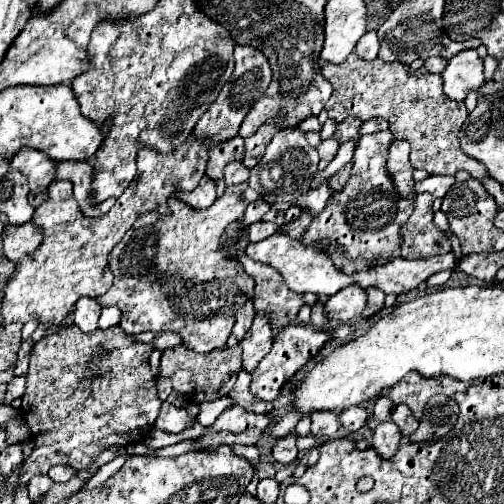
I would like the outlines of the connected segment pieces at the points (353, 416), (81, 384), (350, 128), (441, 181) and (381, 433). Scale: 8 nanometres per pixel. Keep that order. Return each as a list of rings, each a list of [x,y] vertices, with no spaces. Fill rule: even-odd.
[[[358,406],[358,408],[346,408],[346,412],[340,414],[342,426],[344,426],[346,430],[350,430],[350,432],[352,432],[352,430],[360,430],[360,428],[364,426],[366,418],[368,418],[368,412],[366,412],[366,408],[362,408],[362,406]]]
[[[68,326],[36,342],[30,356],[26,394],[22,396],[22,412],[20,412],[26,424],[30,426],[34,438],[34,450],[18,470],[20,486],[26,486],[32,476],[48,474],[48,470],[56,464],[86,470],[106,448],[134,444],[150,434],[162,404],[162,400],[158,398],[154,374],[150,372],[148,366],[150,352],[152,352],[150,344],[134,342],[132,336],[128,336],[120,326],[112,326],[106,330],[96,328],[90,334],[84,334],[78,326]],[[68,340],[74,340],[74,344],[68,346]]]
[[[346,120],[346,122],[340,122],[338,128],[336,128],[336,136],[340,142],[346,142],[350,138],[358,140],[358,130],[362,126],[362,120]]]
[[[428,176],[426,180],[420,180],[416,182],[416,192],[430,192],[432,198],[434,198],[434,210],[440,208],[440,202],[442,198],[446,196],[448,188],[454,184],[454,176]]]
[[[382,422],[376,426],[374,436],[372,436],[372,448],[382,456],[382,458],[390,458],[394,456],[394,452],[398,450],[402,436],[400,430],[394,422]]]

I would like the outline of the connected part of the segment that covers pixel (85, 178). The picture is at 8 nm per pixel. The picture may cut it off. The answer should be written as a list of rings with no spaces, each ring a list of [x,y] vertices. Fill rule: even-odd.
[[[76,160],[76,162],[58,162],[56,164],[56,180],[70,180],[76,184],[76,202],[86,216],[102,216],[106,214],[116,198],[108,198],[100,204],[90,202],[92,192],[92,162]]]

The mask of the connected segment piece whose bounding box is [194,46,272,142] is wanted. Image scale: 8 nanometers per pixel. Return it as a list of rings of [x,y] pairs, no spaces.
[[[236,46],[234,60],[236,60],[236,66],[234,66],[234,72],[228,80],[228,88],[224,88],[218,94],[218,100],[214,100],[214,104],[210,104],[210,108],[198,120],[198,124],[194,128],[196,136],[214,136],[214,142],[224,142],[224,140],[236,136],[238,128],[240,128],[244,116],[250,112],[252,104],[264,96],[264,92],[270,84],[270,78],[272,78],[272,70],[270,70],[266,56],[258,54],[256,48]]]

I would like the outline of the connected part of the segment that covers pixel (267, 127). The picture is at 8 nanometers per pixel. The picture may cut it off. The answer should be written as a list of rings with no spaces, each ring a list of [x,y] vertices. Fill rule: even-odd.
[[[268,122],[268,124],[262,124],[262,128],[258,128],[258,132],[256,132],[254,136],[244,138],[244,146],[246,146],[246,150],[244,150],[242,164],[248,166],[248,168],[252,168],[254,164],[258,164],[260,158],[262,158],[262,154],[264,154],[266,144],[268,144],[270,138],[274,136],[274,132],[278,132],[278,130],[280,130],[278,124]]]

